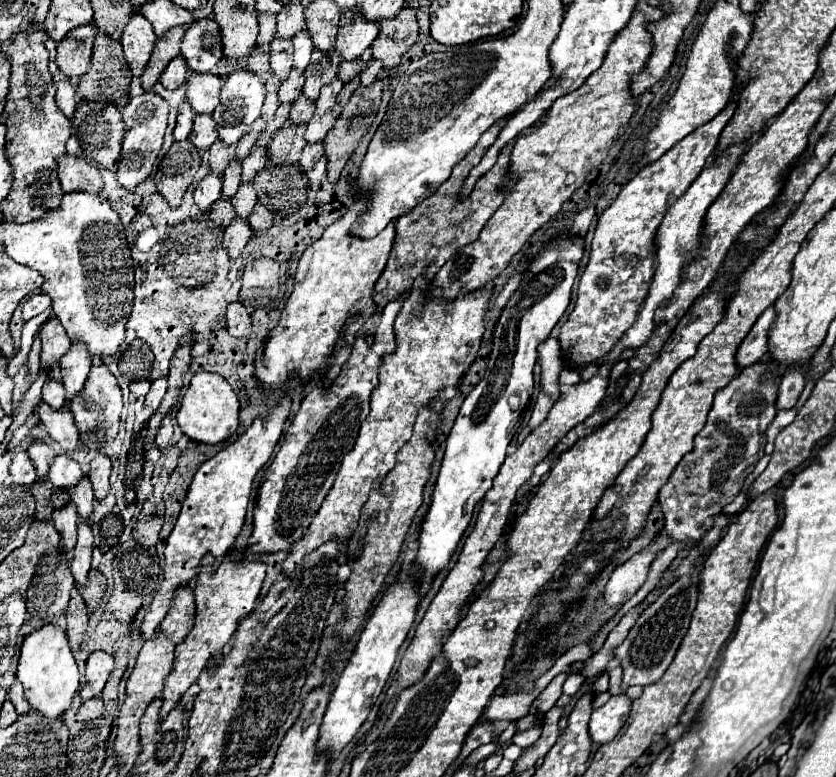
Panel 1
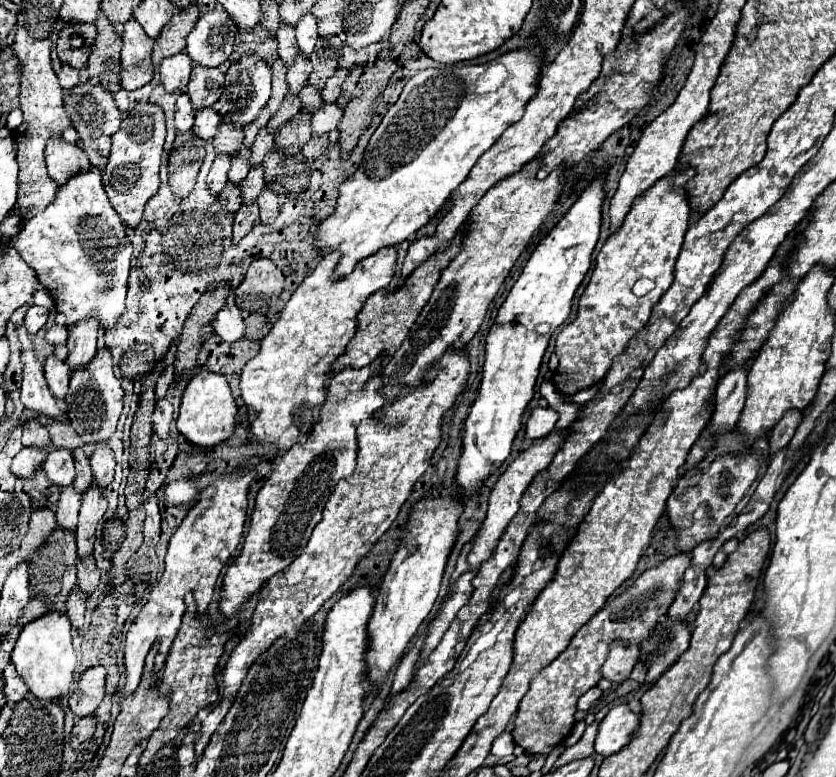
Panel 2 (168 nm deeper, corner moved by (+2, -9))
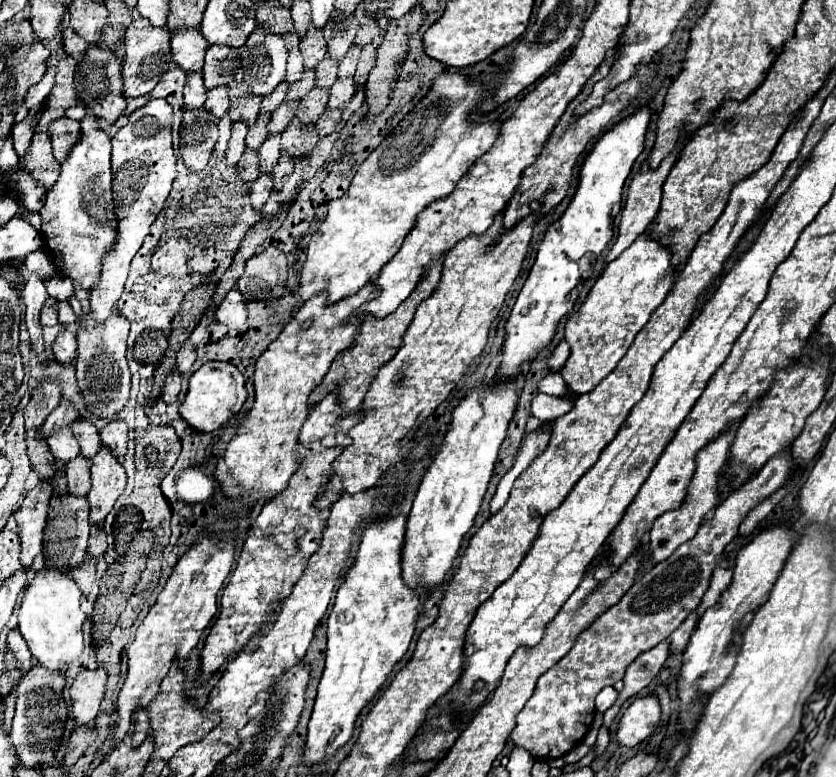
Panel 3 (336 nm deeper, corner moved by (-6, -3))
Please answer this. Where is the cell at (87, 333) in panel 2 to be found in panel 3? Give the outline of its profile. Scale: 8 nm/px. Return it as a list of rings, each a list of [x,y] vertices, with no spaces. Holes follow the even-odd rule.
[[[152,99],[136,109],[128,123],[112,137],[112,193],[118,221],[114,249],[102,257],[102,273],[96,289],[90,291],[90,309],[96,321],[104,321],[122,295],[130,261],[142,247],[150,225],[156,221],[176,179],[176,155],[172,145],[172,107],[164,99]]]

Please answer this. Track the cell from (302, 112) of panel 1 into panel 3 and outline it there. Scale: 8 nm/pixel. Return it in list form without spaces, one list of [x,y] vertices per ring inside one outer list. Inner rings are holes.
[[[324,57],[316,65],[316,85],[318,87],[332,87],[332,83],[338,79],[338,61],[332,57]]]

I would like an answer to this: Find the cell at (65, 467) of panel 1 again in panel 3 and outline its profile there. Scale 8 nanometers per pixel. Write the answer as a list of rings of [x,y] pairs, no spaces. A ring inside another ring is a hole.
[[[62,427],[52,431],[46,437],[46,443],[50,445],[50,451],[56,459],[60,459],[62,463],[68,463],[70,459],[74,459],[80,453],[80,445],[76,441],[76,437],[72,435],[70,427]]]

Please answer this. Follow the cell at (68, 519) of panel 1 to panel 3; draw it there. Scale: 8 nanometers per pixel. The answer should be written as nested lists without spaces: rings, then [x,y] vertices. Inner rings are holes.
[[[78,455],[70,465],[66,465],[68,473],[68,491],[76,497],[86,497],[90,491],[90,461]]]

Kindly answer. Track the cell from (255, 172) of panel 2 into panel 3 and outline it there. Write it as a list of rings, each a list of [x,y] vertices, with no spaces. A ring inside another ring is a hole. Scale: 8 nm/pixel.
[[[268,135],[268,139],[262,143],[258,155],[260,155],[260,171],[272,173],[274,165],[278,163],[278,157],[280,157],[280,135]]]

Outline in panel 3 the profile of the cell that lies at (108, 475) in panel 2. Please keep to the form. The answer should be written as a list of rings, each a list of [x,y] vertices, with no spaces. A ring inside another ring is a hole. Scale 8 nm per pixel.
[[[120,419],[108,421],[100,429],[100,437],[102,437],[102,443],[106,447],[110,447],[116,457],[122,457],[126,453],[126,443],[128,443],[128,425],[126,425],[126,421],[120,421]]]

